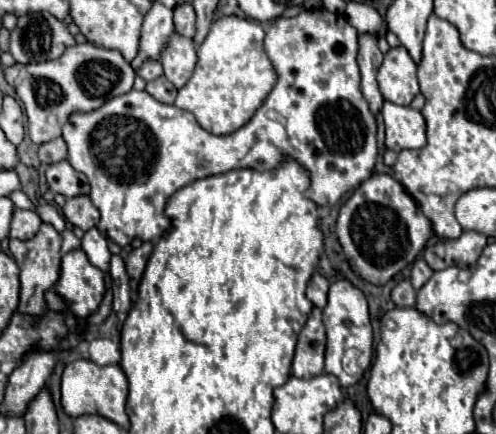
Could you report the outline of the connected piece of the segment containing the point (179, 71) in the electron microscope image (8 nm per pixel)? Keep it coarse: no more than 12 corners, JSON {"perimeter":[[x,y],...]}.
{"perimeter":[[173,33],[161,53],[165,77],[177,89],[189,81],[197,49]]}

